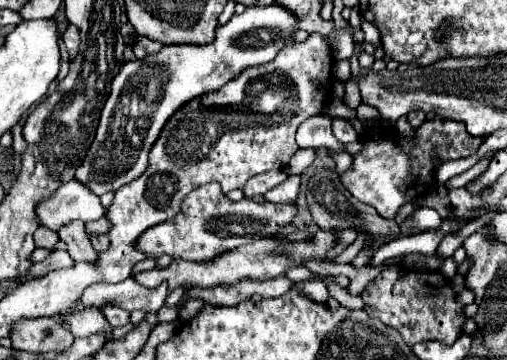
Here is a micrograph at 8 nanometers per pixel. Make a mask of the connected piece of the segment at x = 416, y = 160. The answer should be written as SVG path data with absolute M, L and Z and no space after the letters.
M434 118L424 122L416 130L414 142L400 142L398 140L384 140L384 142L367 142L365 136L360 138L364 142L364 150L353 155L352 168L340 178L342 184L350 190L352 196L356 196L360 202L374 206L380 216L394 218L398 208L404 202L414 200L416 196L424 194L432 182L434 182L434 164L432 156L440 156L442 162L446 160L458 160L466 158L478 152L482 138L470 136L464 128L464 122L446 120L446 118Z

